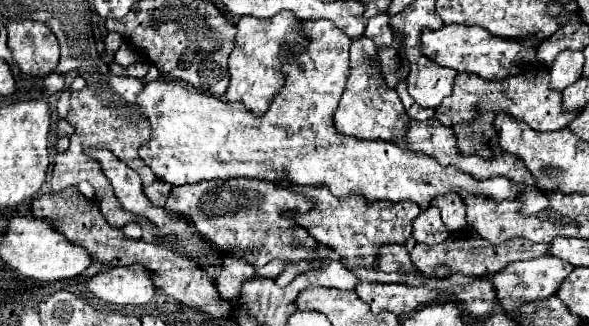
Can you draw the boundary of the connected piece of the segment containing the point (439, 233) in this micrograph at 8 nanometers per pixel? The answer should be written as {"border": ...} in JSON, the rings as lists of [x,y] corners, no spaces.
{"border":[[[429,206],[429,210],[421,212],[413,220],[413,236],[417,242],[427,244],[427,246],[435,246],[449,238],[449,230],[441,222],[439,210],[435,206]]]}

